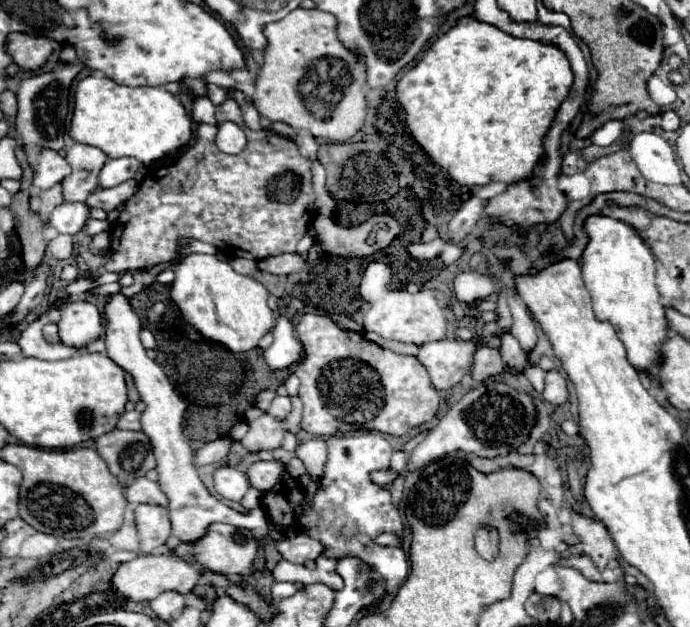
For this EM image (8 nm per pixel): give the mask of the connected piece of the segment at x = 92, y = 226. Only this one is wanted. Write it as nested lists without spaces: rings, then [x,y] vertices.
[[[88,219],[88,223],[86,223],[86,233],[88,233],[90,237],[94,237],[94,235],[98,235],[98,233],[102,233],[102,231],[108,231],[110,227],[112,227],[112,225],[110,225],[108,219],[104,219],[104,221]]]

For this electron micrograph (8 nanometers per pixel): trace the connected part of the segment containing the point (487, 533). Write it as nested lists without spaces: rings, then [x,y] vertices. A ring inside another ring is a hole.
[[[480,525],[476,531],[476,551],[480,557],[492,561],[498,555],[498,531],[490,525]]]

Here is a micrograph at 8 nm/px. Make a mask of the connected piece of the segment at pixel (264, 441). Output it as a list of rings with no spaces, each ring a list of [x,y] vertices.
[[[294,395],[292,397],[292,413],[288,415],[288,419],[278,421],[278,419],[270,417],[268,413],[264,413],[262,417],[258,417],[256,421],[250,423],[248,433],[244,435],[244,439],[240,439],[242,447],[250,453],[256,453],[262,449],[268,449],[268,451],[278,449],[286,429],[292,433],[300,431],[300,415],[302,415],[302,403],[298,399],[298,395]]]

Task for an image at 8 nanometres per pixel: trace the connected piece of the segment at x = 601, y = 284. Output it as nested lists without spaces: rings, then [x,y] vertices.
[[[590,215],[584,221],[588,235],[586,249],[580,257],[582,279],[592,295],[594,313],[600,321],[614,325],[618,339],[624,343],[628,361],[636,369],[646,369],[656,375],[660,363],[660,345],[668,333],[664,319],[664,305],[656,289],[656,259],[646,241],[636,229],[620,219],[606,215]]]

